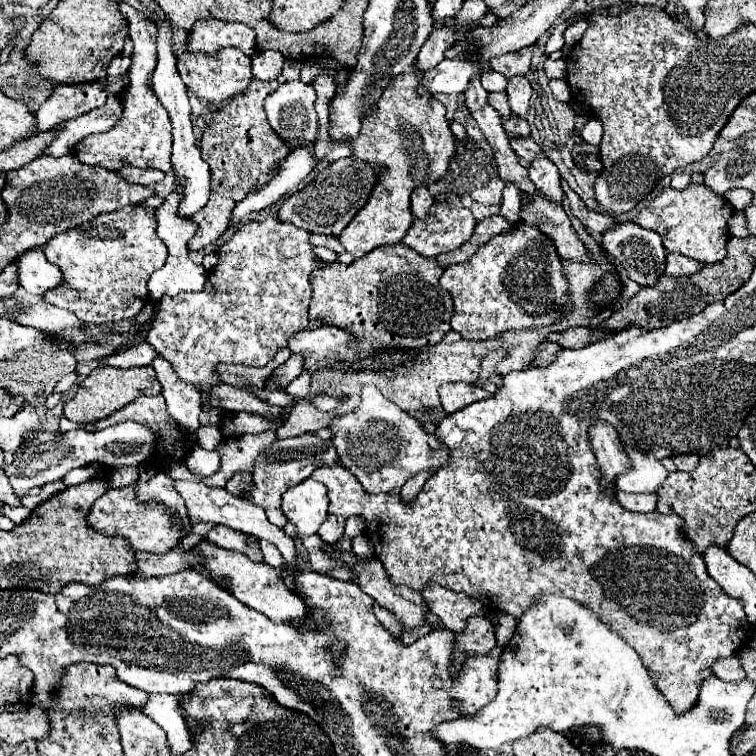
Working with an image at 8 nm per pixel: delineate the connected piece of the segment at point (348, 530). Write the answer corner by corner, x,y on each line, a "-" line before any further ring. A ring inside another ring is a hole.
349,518
347,526
345,526
345,536
355,538
355,536
363,534
363,530
365,530
365,524
363,524
361,518

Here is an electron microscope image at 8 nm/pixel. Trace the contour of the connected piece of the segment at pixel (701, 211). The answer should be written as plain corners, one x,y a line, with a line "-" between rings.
703,182
689,184
685,190
665,188
655,200
651,200
635,218
639,226
657,232
663,238
663,246
667,252
677,252
687,258
699,260
703,264
721,262
727,256
725,244
729,240
727,220
733,216
733,206
725,202
723,196
713,194

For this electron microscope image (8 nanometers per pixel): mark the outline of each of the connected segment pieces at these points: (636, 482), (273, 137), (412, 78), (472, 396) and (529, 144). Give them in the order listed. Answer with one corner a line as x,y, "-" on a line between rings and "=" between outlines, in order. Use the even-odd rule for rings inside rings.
635,454
631,466
619,476
617,488
621,492
655,492
667,478
667,470
661,460
651,454
=
255,78
245,94
237,94
237,98
231,98
223,108
211,114
209,126
205,126
199,144
201,156
205,156
205,162
211,168
211,194
209,202
193,215
197,232
187,242
189,250
203,250
205,246
215,244
227,230
233,206
241,202
241,198
245,198
253,186
263,184
269,176
273,176
277,162
289,154
289,144
285,144
269,126
263,108
263,100
275,92
277,86
277,80
265,82
=
409,70
409,72
403,72
397,78
393,78
391,86
385,88
381,100
377,102
377,110
363,120
361,134
353,140
347,140
347,144
353,148
351,158
361,158
361,160
367,160
373,164
383,164
383,166
387,166
387,172
381,176
379,184
371,192
369,202
353,216
353,220
347,224
347,228
337,236
337,240
341,242
345,252
339,254
335,262
353,264
353,260
365,256
373,248
397,244
403,238
403,234
407,232
407,228
411,226
411,200
409,198
411,198
413,188
431,186
449,168
449,160
455,152
455,136
449,130
449,122
445,118
445,106
441,102
433,100
429,94
417,96
417,86
419,86
421,76
423,76
421,70
=
455,382
455,384
443,384
439,388
439,398
441,398
445,412
453,414
453,412
457,412
473,402
491,398
491,392
487,392
483,386
477,386
477,384
=
509,136
509,146
513,148
513,152
515,152
519,158
525,158
527,162
531,162
535,156
543,154
541,148
533,142
531,136
521,136
521,138

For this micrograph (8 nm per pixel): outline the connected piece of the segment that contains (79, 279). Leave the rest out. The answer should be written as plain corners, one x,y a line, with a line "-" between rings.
125,206
117,212
99,214
93,222
83,222
73,230
55,234
45,244
45,258
47,262
59,266
63,282
43,294
43,300
75,312
77,318
87,324
131,320
149,302
147,280
165,264
167,258
167,248
157,238
155,228
157,220
153,208

